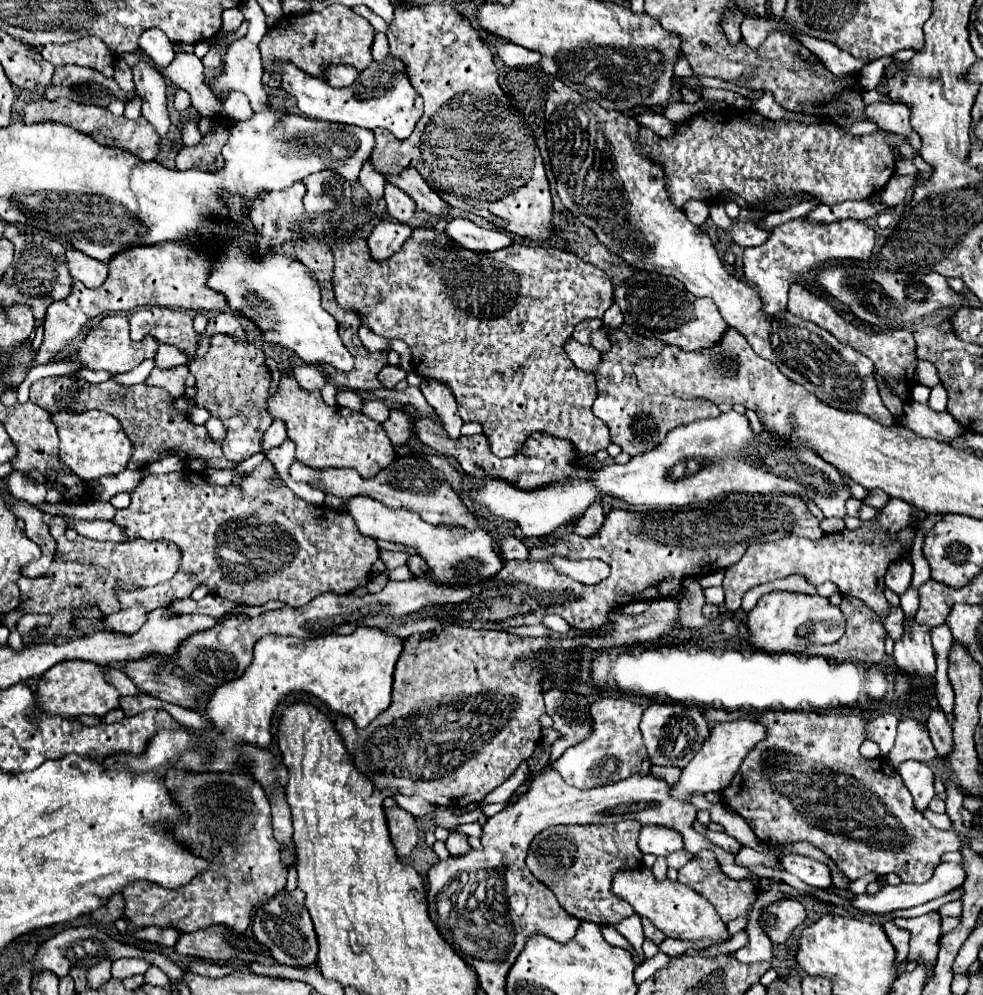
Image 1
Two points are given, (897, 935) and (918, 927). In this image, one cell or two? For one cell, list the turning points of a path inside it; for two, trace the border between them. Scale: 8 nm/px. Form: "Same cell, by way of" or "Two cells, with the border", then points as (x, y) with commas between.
Two cells, with the border (893, 922), (894, 924), (896, 924), (896, 926), (899, 926), (900, 928), (903, 928), (904, 930), (907, 930), (910, 933), (909, 954), (907, 960)

